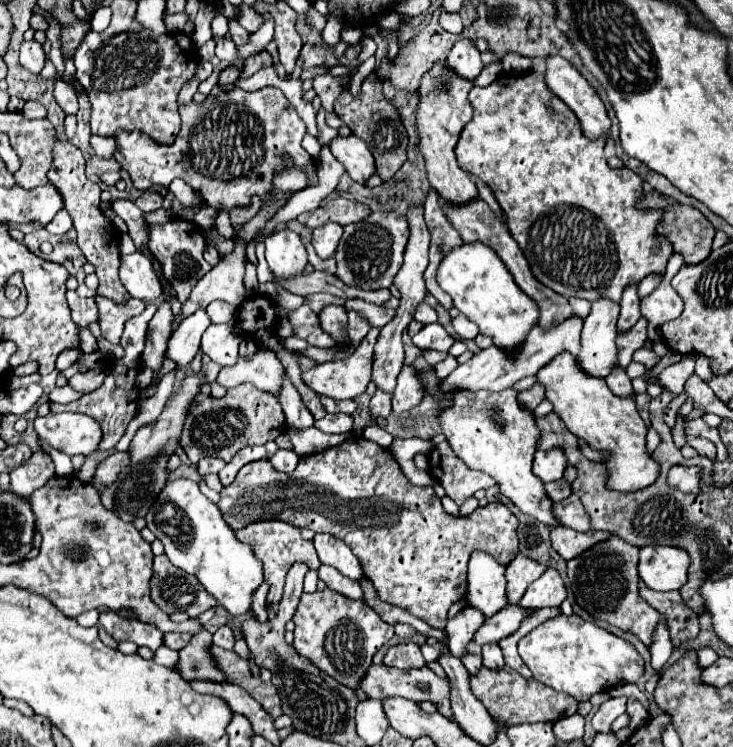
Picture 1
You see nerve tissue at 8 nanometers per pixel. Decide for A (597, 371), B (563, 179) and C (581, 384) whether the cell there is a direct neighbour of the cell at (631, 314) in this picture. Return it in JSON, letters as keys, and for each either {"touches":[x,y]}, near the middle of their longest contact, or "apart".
{"A":{"touches":[617,318]},"B":{"touches":[624,291]},"C":"apart"}

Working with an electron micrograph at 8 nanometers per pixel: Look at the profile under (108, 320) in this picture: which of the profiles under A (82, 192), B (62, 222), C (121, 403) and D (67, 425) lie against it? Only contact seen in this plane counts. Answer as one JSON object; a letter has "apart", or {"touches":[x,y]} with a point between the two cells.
{"A":{"touches":[113,299]},"B":"apart","C":{"touches":[128,319]},"D":"apart"}

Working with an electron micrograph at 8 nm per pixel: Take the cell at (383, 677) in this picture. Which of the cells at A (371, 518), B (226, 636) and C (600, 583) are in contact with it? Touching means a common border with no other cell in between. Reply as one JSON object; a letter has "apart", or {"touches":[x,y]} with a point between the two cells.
{"A":"apart","B":"apart","C":"apart"}

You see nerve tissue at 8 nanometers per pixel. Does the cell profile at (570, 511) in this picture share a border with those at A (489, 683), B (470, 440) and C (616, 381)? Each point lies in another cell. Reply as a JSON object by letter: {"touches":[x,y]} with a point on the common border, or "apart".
{"A":"apart","B":{"touches":[555,515]},"C":"apart"}

